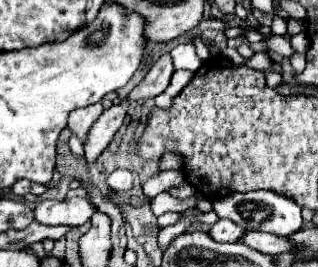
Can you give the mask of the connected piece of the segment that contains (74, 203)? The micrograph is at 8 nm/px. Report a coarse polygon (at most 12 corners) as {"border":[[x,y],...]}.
{"border":[[86,197],[42,201],[42,225],[84,225],[96,207]]}

